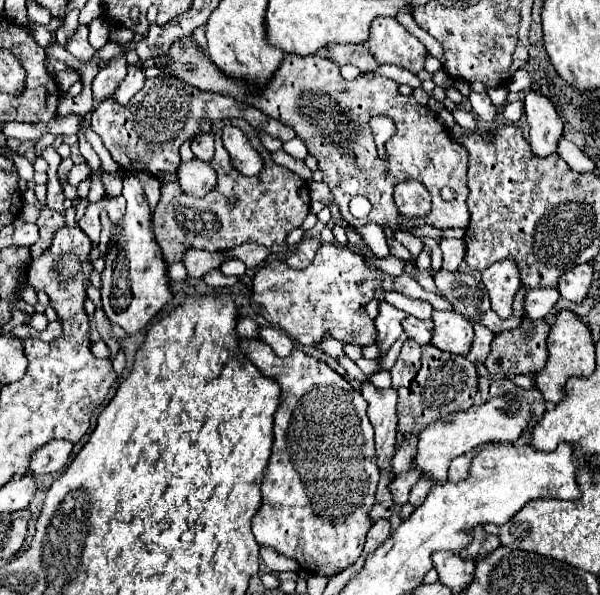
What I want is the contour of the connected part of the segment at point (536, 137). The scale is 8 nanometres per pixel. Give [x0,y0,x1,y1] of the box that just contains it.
[525,92,563,158]

